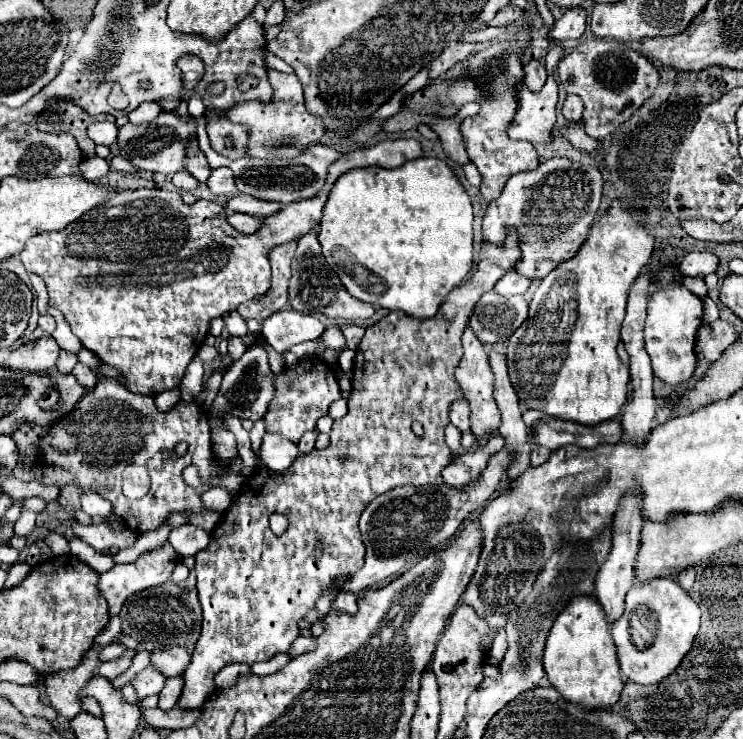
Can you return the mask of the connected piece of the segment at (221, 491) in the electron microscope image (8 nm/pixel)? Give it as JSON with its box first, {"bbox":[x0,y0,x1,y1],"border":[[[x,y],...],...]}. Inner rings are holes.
{"bbox":[203,486,231,512],"border":[[[213,486],[207,492],[203,492],[203,502],[205,502],[207,508],[225,512],[229,508],[229,504],[231,504],[231,494],[223,486]]]}

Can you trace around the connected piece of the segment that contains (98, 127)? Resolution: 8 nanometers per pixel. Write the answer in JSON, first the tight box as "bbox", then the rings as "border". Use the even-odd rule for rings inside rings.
{"bbox":[87,122,117,146],"border":[[[93,122],[87,128],[87,134],[95,144],[111,146],[117,140],[117,126],[113,122]]]}

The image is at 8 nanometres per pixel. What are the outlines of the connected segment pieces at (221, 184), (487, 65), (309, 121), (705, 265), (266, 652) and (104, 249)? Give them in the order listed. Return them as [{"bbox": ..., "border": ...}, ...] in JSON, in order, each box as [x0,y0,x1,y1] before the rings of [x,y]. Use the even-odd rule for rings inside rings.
[{"bbox":[207,168,237,196],"border":[[[213,168],[209,180],[207,180],[207,186],[209,190],[219,196],[219,194],[235,194],[237,188],[235,188],[235,182],[233,182],[233,172],[229,168]]]},{"bbox":[459,22,539,202],"border":[[[525,22],[517,32],[517,38],[515,38],[517,44],[507,44],[507,40],[493,38],[485,42],[475,54],[469,56],[469,66],[465,68],[465,76],[489,94],[489,98],[481,100],[479,114],[473,118],[465,118],[459,124],[459,130],[465,138],[469,160],[477,166],[477,170],[483,176],[479,190],[487,202],[493,202],[495,198],[499,198],[505,182],[513,174],[523,170],[535,170],[539,166],[539,156],[533,144],[527,141],[509,140],[507,136],[507,128],[517,112],[517,88],[523,84],[523,76],[525,76],[523,62],[519,58],[529,46],[529,40],[531,40],[531,26]]]},{"bbox":[227,72,325,158],"border":[[[269,72],[269,82],[275,90],[275,100],[271,104],[259,104],[259,102],[247,102],[241,106],[235,106],[233,110],[229,110],[227,118],[235,124],[245,124],[251,134],[249,134],[249,146],[247,146],[247,156],[255,156],[255,158],[293,158],[299,152],[303,152],[307,146],[317,144],[321,140],[321,134],[325,132],[321,118],[309,114],[305,110],[303,104],[303,88],[299,86],[301,82],[297,80],[295,74],[283,74],[283,72]]]},{"bbox":[679,250,719,276],"border":[[[707,250],[701,252],[689,252],[683,256],[683,262],[679,264],[679,272],[683,276],[707,276],[711,272],[717,272],[719,258]]]},{"bbox":[179,228,521,708],"border":[[[511,228],[503,246],[489,242],[481,244],[477,272],[447,294],[435,318],[417,320],[397,310],[385,316],[379,324],[369,326],[355,354],[349,412],[341,420],[333,422],[331,444],[325,450],[315,448],[309,454],[299,454],[293,468],[287,472],[279,474],[266,468],[259,469],[241,486],[237,500],[223,514],[221,524],[211,532],[211,544],[195,556],[197,590],[203,606],[203,630],[191,656],[191,664],[185,670],[185,688],[179,698],[179,706],[201,708],[205,698],[215,690],[213,676],[223,666],[235,662],[253,664],[289,650],[301,632],[299,622],[309,610],[313,610],[317,598],[333,578],[343,572],[355,574],[365,562],[365,544],[361,542],[357,520],[373,498],[397,486],[425,486],[441,482],[441,470],[453,460],[443,434],[449,424],[449,406],[453,400],[463,398],[461,386],[455,380],[455,368],[463,356],[461,334],[479,298],[489,292],[497,280],[517,264],[517,260],[521,260],[519,236],[517,228]],[[415,420],[425,428],[423,438],[417,438],[411,430]],[[273,512],[285,514],[289,520],[289,528],[283,536],[275,536],[269,528],[269,514]]]},{"bbox":[21,140,423,396],"border":[[[385,140],[385,142],[379,142],[375,146],[369,146],[369,148],[357,148],[353,152],[347,152],[341,156],[341,160],[335,160],[331,166],[329,166],[329,180],[325,180],[325,188],[321,188],[321,196],[317,196],[315,200],[299,200],[299,202],[293,202],[289,206],[285,206],[283,210],[279,210],[277,214],[265,218],[265,224],[263,228],[253,234],[253,236],[245,236],[243,232],[237,232],[231,228],[231,224],[225,220],[225,208],[221,204],[215,204],[211,200],[197,200],[195,204],[187,206],[179,192],[177,190],[165,190],[165,188],[151,188],[151,190],[145,190],[145,188],[137,188],[137,190],[123,190],[123,192],[117,192],[113,196],[109,196],[109,200],[105,200],[105,204],[101,204],[101,208],[93,208],[93,212],[85,212],[85,216],[81,216],[81,220],[77,220],[77,224],[69,224],[69,228],[65,228],[65,232],[45,232],[45,234],[39,234],[39,236],[33,236],[33,240],[29,240],[29,244],[25,244],[25,250],[21,252],[21,262],[23,266],[27,268],[27,272],[35,272],[39,274],[45,284],[47,284],[47,290],[49,290],[49,302],[59,308],[63,314],[65,314],[65,320],[69,322],[73,334],[81,340],[81,344],[95,352],[95,356],[103,362],[103,364],[109,364],[113,368],[119,370],[121,378],[123,378],[123,384],[125,388],[129,388],[131,392],[137,392],[137,394],[145,394],[145,396],[155,396],[155,394],[161,394],[165,390],[173,390],[181,384],[181,378],[187,370],[187,364],[193,360],[193,356],[197,354],[203,338],[207,336],[209,332],[209,322],[217,316],[223,316],[225,312],[231,312],[231,310],[237,310],[239,304],[255,298],[255,296],[261,296],[269,290],[271,286],[271,266],[269,266],[269,260],[267,260],[267,254],[271,248],[275,248],[277,244],[281,242],[287,242],[287,240],[293,240],[293,238],[301,238],[303,234],[307,234],[315,224],[319,224],[321,220],[321,212],[323,212],[323,206],[327,202],[327,196],[329,196],[329,190],[331,186],[335,184],[335,180],[349,172],[349,170],[355,170],[355,168],[369,168],[369,166],[381,166],[381,168],[397,168],[401,164],[405,164],[407,160],[413,160],[413,158],[421,158],[423,152],[421,152],[421,144],[417,140]]]}]

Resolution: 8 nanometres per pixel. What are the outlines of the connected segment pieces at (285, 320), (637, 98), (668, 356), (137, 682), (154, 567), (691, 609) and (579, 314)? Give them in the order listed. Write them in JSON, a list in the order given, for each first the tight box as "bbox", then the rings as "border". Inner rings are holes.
[{"bbox":[261,308,325,352],"border":[[[291,308],[271,314],[261,328],[261,338],[277,352],[285,352],[295,344],[307,340],[319,340],[325,332],[325,324],[311,314],[301,314]]]},{"bbox":[557,38,661,140],"border":[[[601,38],[583,42],[569,54],[565,54],[557,64],[557,72],[563,90],[581,96],[581,100],[585,102],[583,128],[587,136],[597,140],[605,140],[625,120],[629,120],[631,114],[655,94],[661,82],[661,76],[657,74],[653,62],[649,62],[631,44]]]},{"bbox":[644,286,703,386],"border":[[[673,286],[649,296],[644,326],[645,350],[653,364],[653,374],[663,382],[677,386],[687,382],[695,370],[695,338],[703,322],[703,300],[685,286]]]},{"bbox":[131,666,167,700],"border":[[[147,666],[145,670],[141,670],[141,672],[131,680],[131,684],[133,684],[133,688],[137,690],[139,700],[143,700],[143,698],[147,698],[147,696],[159,694],[161,688],[163,688],[163,684],[165,684],[165,680],[167,680],[167,678],[165,678],[161,672],[157,672],[155,668]]]},{"bbox":[99,542,179,616],"border":[[[165,542],[163,546],[157,546],[157,548],[151,548],[151,550],[143,552],[135,562],[131,562],[131,564],[117,564],[117,566],[113,566],[109,572],[101,574],[101,576],[99,576],[99,592],[101,592],[101,596],[103,596],[103,598],[107,600],[107,604],[109,604],[109,614],[111,614],[111,616],[119,614],[123,602],[125,602],[133,592],[141,592],[141,590],[145,590],[145,588],[159,586],[159,584],[167,582],[167,580],[171,578],[173,570],[175,570],[177,562],[179,562],[179,554],[175,552],[175,548],[173,548],[169,542]]]},{"bbox":[611,578,701,684],"border":[[[655,578],[647,584],[635,584],[625,600],[625,614],[611,626],[617,646],[621,672],[637,684],[659,684],[667,678],[691,650],[699,632],[701,610],[693,598],[675,582],[675,578]]]},{"bbox":[507,200,653,426],"border":[[[615,200],[609,214],[591,228],[577,256],[541,280],[529,304],[527,320],[513,332],[507,344],[509,378],[525,408],[535,408],[547,416],[583,426],[597,426],[621,412],[629,392],[629,368],[619,360],[615,346],[619,342],[629,288],[647,266],[653,254],[653,242],[653,236],[635,224],[627,212],[627,202]]]}]

